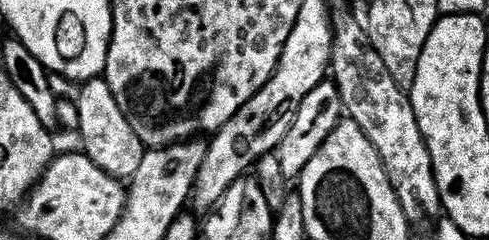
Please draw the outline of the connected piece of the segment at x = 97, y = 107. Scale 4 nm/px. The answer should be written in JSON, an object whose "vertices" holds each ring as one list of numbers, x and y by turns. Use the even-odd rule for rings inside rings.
{"vertices":[[103,78,84,81,80,85,81,93,75,103,77,109,77,124,81,127,81,140,85,143,84,155,99,166,107,174,111,174,117,180,128,182,132,180,135,170,143,162,146,147,139,142,139,134,131,130,131,122,119,110,119,102,115,102,115,94,111,94,111,86]]}

